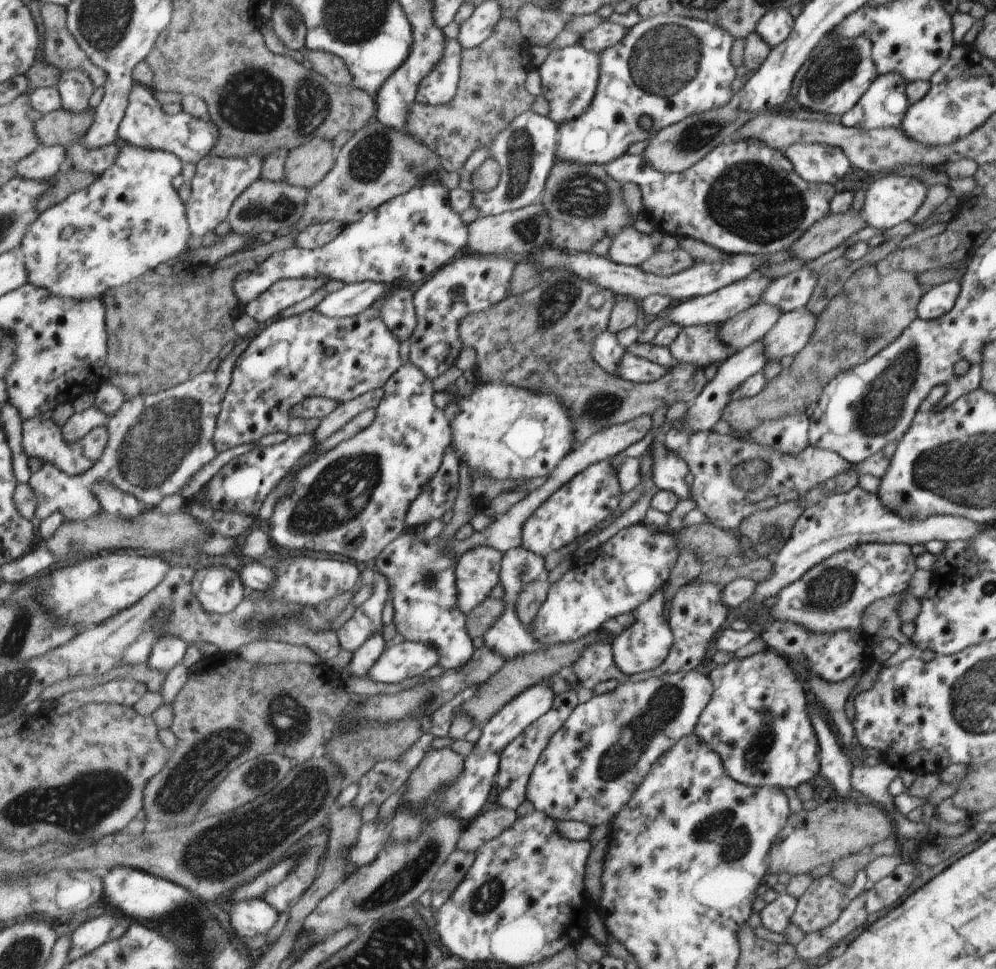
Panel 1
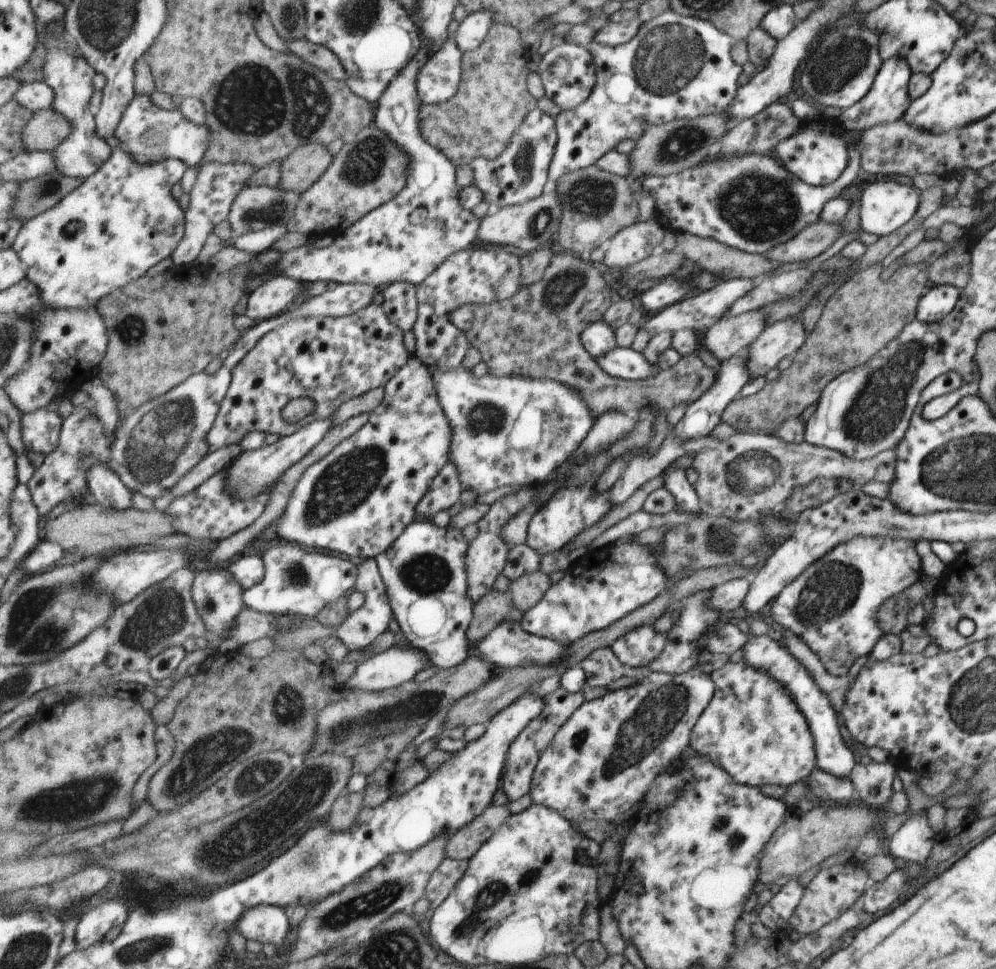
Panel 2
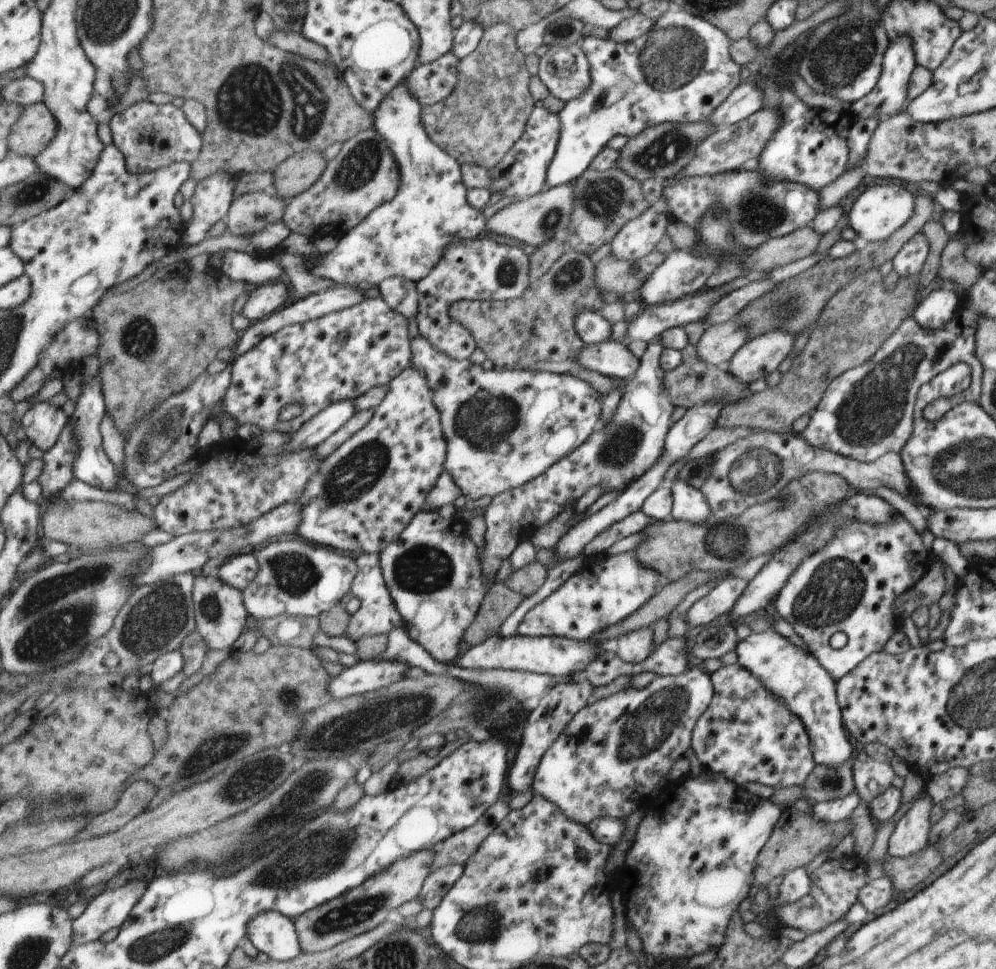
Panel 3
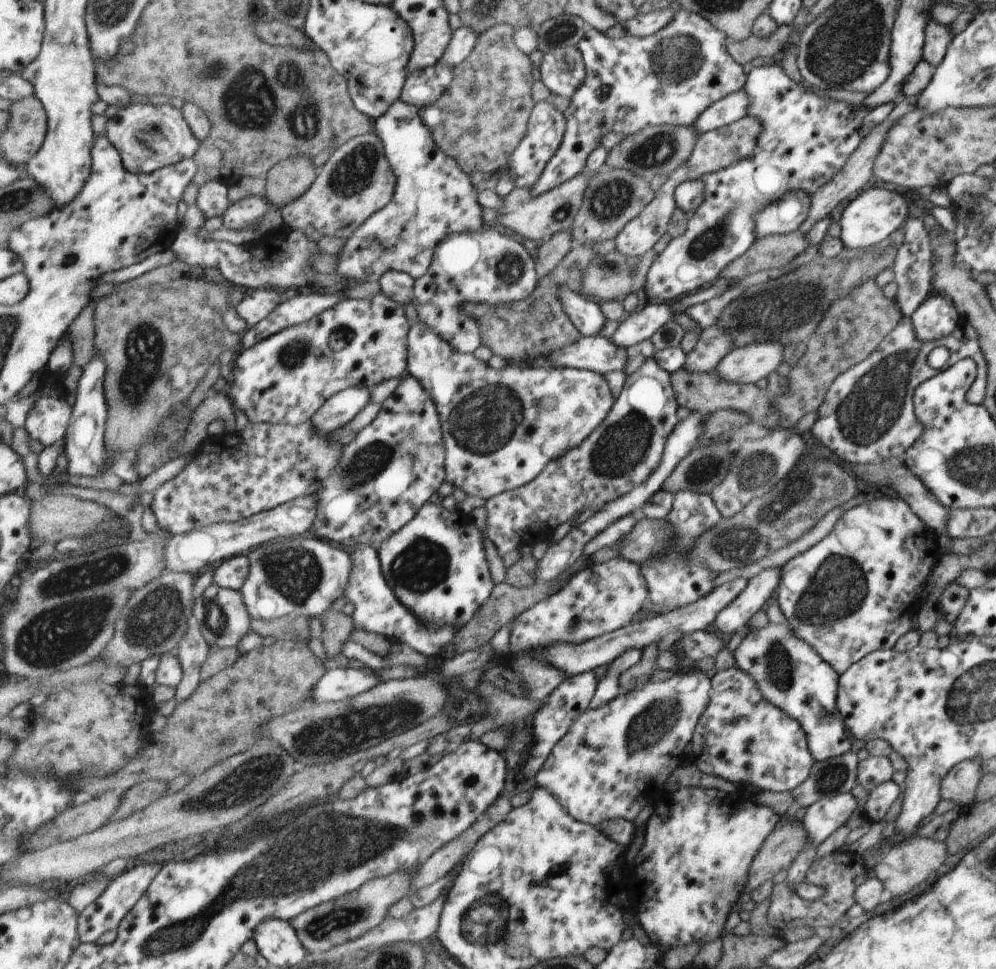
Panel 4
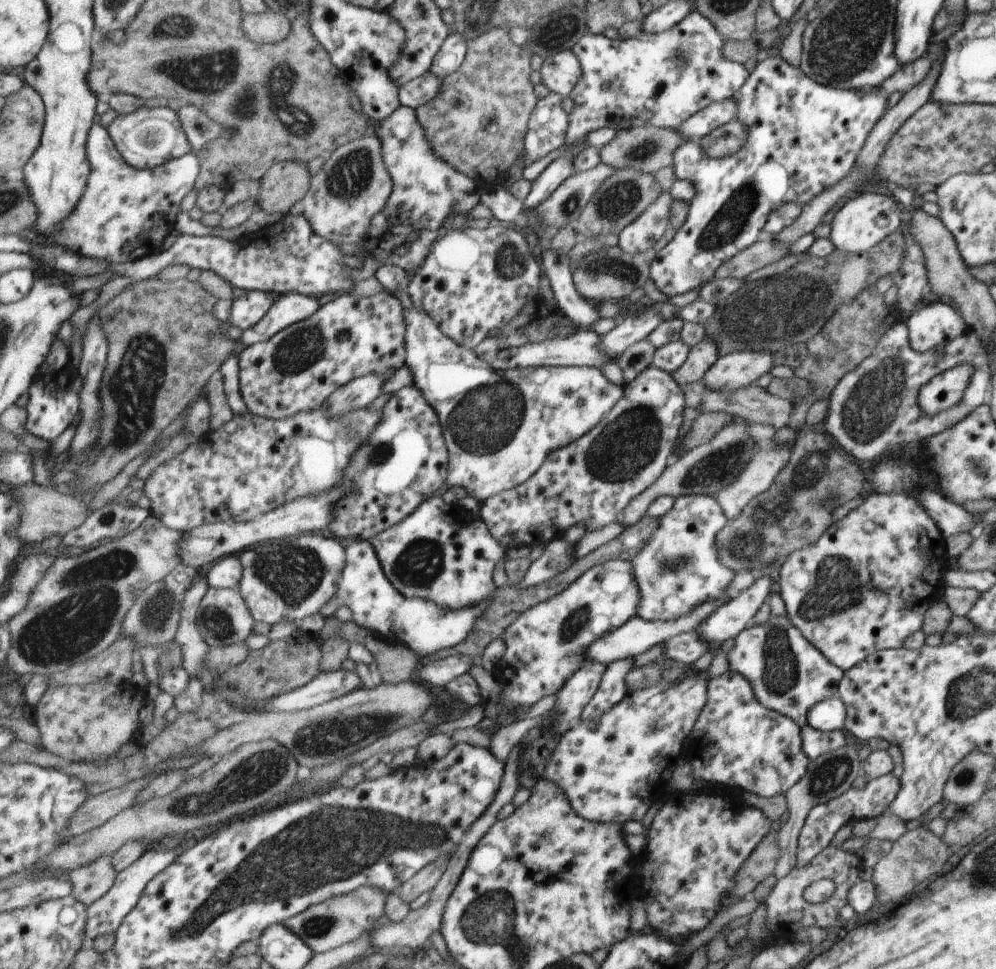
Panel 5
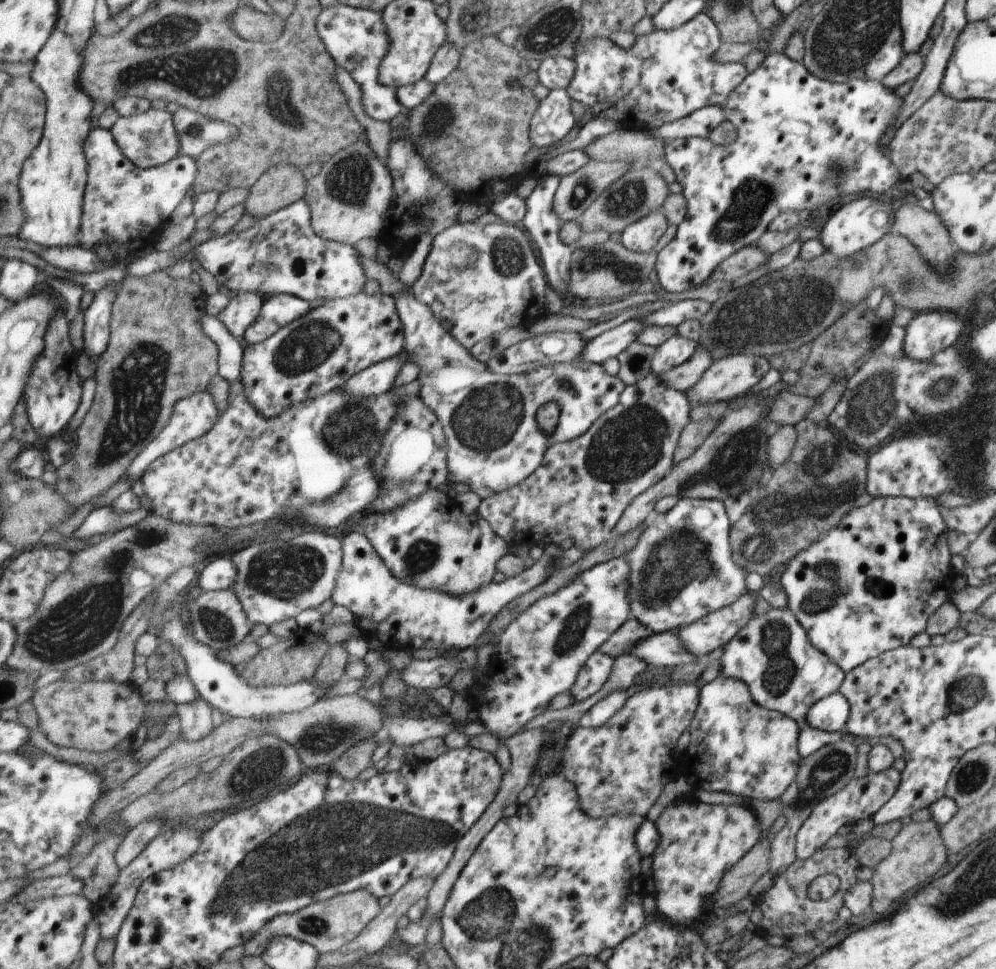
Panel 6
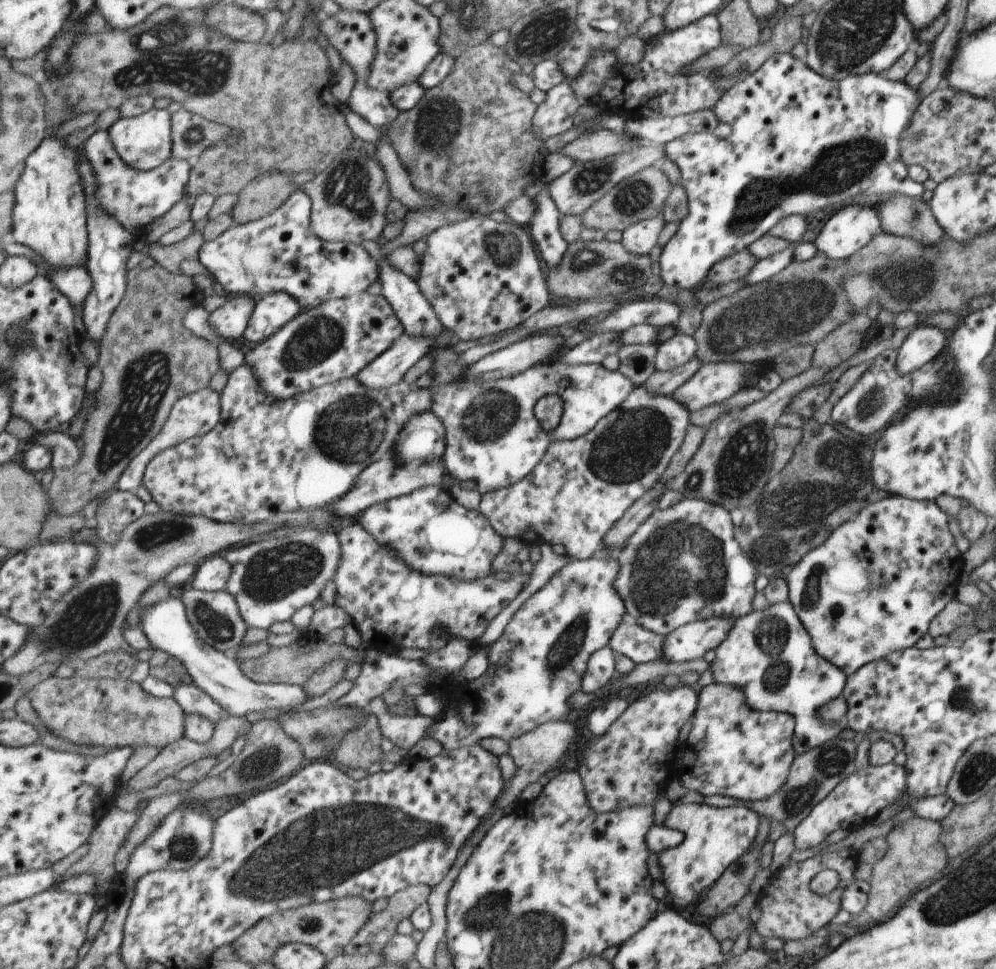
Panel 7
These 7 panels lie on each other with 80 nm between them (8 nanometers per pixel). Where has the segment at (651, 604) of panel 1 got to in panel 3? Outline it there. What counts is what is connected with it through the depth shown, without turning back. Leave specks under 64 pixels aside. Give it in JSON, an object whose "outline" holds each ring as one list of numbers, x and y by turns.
{"outline":[[651,627,639,628,617,639,612,645,612,649,621,662,625,662,625,664,636,664,647,658,647,656,650,656,655,650,655,648,652,648,652,642]]}

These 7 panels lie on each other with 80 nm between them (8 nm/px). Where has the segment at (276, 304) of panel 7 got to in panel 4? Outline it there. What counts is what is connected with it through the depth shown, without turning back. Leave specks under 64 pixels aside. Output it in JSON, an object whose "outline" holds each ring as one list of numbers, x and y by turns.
{"outline":[[343,292,335,294,286,294,285,300,279,304,267,318,256,326,249,327,243,335,242,347,252,348,255,344,275,336,291,326,301,325,311,321,321,312,337,306,345,300]]}

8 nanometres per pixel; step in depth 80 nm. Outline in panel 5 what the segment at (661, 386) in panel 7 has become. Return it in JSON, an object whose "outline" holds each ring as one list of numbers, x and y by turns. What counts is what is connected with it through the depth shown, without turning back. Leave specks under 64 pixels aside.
{"outline":[[703,336,701,341,689,349,685,362,675,372,671,372,673,382,683,388,691,382,702,380,705,372,718,358,717,344,709,336]]}

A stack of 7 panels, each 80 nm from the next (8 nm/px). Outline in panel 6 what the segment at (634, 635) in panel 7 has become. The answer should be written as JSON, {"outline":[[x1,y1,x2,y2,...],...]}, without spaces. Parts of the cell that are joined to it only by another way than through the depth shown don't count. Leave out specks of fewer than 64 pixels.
{"outline":[[675,632,653,633,626,653,638,656,647,666,657,669,680,667,697,658,684,649,680,636]]}

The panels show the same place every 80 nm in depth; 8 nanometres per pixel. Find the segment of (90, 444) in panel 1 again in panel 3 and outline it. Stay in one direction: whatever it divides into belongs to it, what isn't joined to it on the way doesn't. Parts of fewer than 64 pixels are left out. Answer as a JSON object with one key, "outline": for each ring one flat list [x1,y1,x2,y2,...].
{"outline":[[43,402,37,403,23,416,21,426,30,445,41,448,45,454,56,447,70,418,60,407]]}

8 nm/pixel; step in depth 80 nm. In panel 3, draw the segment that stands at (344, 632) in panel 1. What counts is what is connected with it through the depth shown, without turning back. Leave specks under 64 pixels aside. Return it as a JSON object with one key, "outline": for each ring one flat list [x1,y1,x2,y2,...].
{"outline":[[361,554,356,559,358,565,357,577,353,580,351,594,361,602,358,609,352,616,349,630,345,636,349,636,353,642,357,643,363,640,365,636,377,636,379,634,388,635,393,628,401,628,407,633,407,624,403,616,399,613,399,608,395,605,392,593,389,591,387,582,385,582,384,573,381,567,380,554]]}

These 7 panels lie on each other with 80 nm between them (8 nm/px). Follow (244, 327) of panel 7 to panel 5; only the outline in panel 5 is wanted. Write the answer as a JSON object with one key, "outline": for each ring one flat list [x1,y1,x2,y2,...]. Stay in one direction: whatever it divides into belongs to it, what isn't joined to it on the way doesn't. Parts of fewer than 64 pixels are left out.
{"outline":[[261,291,237,292,232,300,231,324,241,328,243,332,253,328,263,320,276,300,276,294]]}

